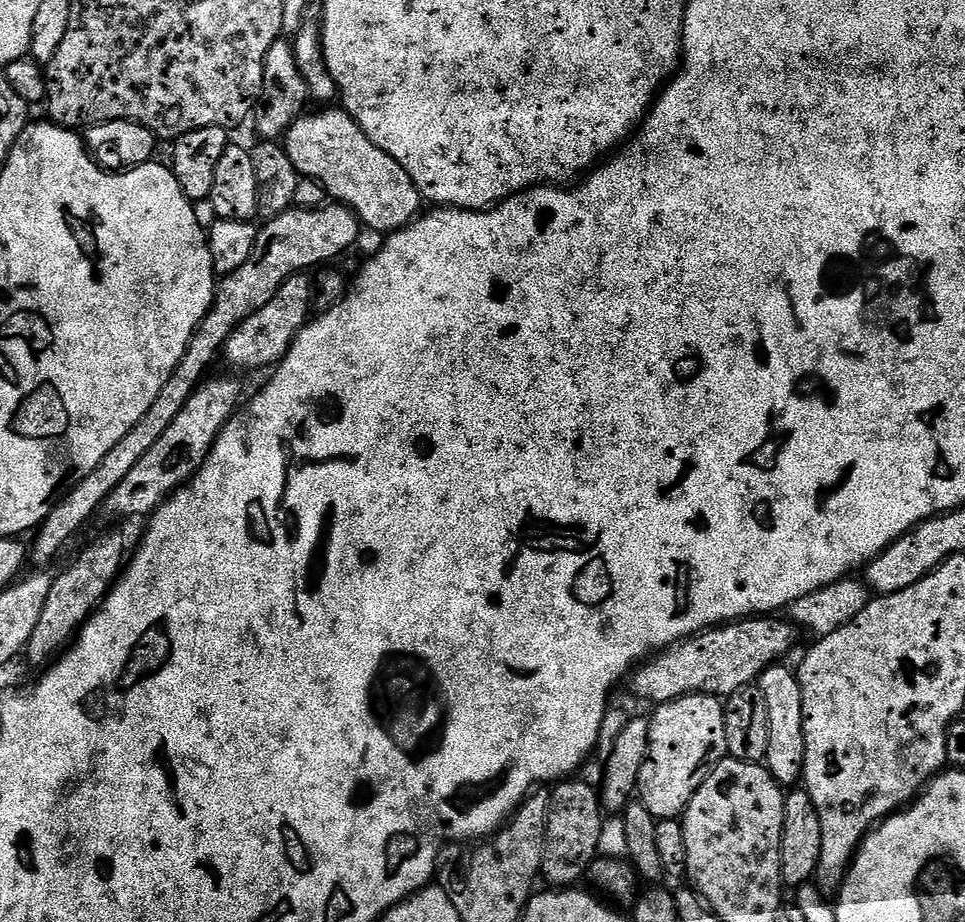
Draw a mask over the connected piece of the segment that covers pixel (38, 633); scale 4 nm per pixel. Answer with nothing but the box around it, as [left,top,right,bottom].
[26,532,126,666]

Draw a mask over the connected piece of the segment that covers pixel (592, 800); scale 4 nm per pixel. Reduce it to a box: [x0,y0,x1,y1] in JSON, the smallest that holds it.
[540,778,606,890]

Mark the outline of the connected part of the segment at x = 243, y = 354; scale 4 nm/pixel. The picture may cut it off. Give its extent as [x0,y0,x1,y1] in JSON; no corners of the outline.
[222,274,312,368]

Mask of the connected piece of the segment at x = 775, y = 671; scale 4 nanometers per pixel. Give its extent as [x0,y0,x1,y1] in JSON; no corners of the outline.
[758,662,806,790]

